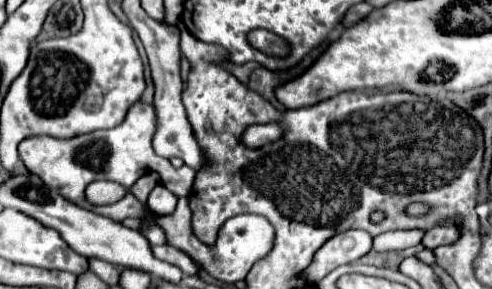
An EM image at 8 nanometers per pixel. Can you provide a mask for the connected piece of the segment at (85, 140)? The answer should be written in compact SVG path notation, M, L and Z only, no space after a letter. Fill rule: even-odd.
M136 102L122 126L110 128L110 130L96 130L92 134L82 134L76 138L52 138L52 136L28 136L18 146L18 152L22 162L32 174L38 174L52 190L62 194L64 198L94 210L102 216L108 216L112 220L122 222L124 218L142 218L150 216L150 212L142 206L142 202L136 200L132 192L128 192L122 200L106 206L94 206L86 200L86 186L94 180L114 180L130 188L140 176L144 176L148 170L154 170L154 162L168 162L166 158L160 158L152 150L152 138L156 134L156 110L150 104Z

